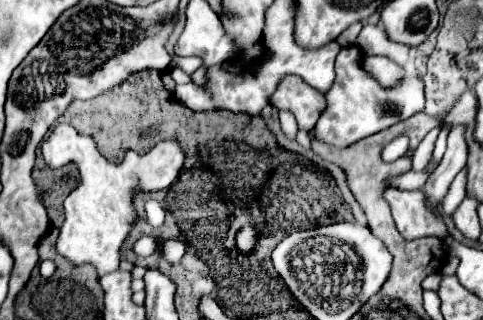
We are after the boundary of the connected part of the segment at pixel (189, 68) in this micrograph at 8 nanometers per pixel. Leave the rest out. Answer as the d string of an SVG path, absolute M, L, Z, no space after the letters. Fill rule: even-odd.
M174 56L172 58L188 76L192 76L200 66L202 66L202 60L198 60L198 58L178 58L178 56Z

